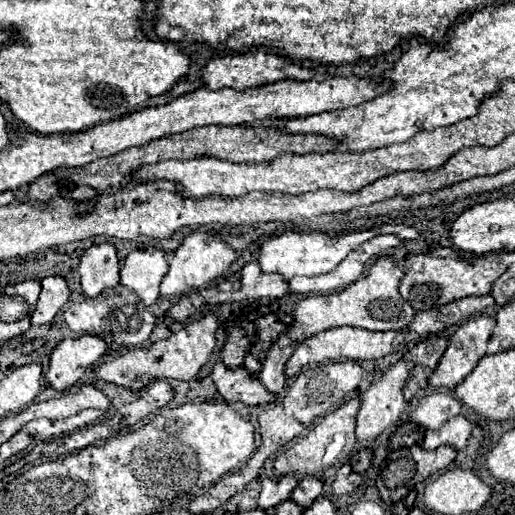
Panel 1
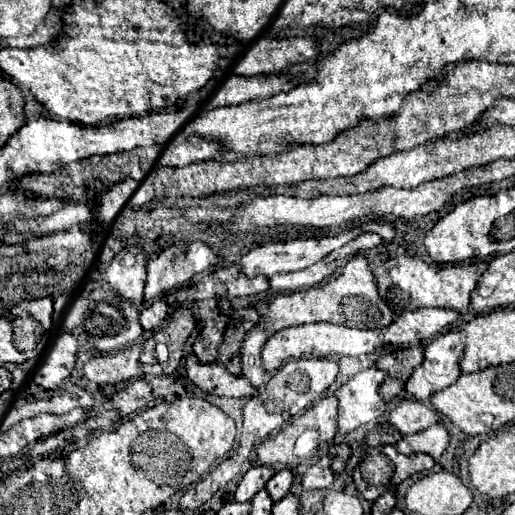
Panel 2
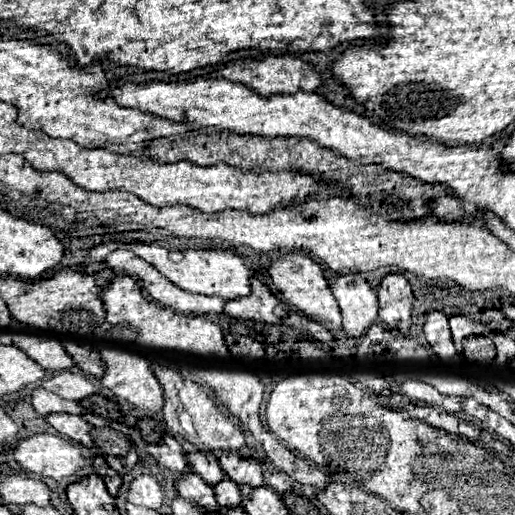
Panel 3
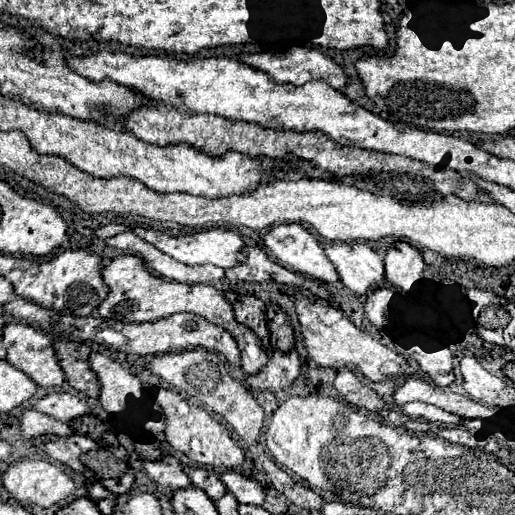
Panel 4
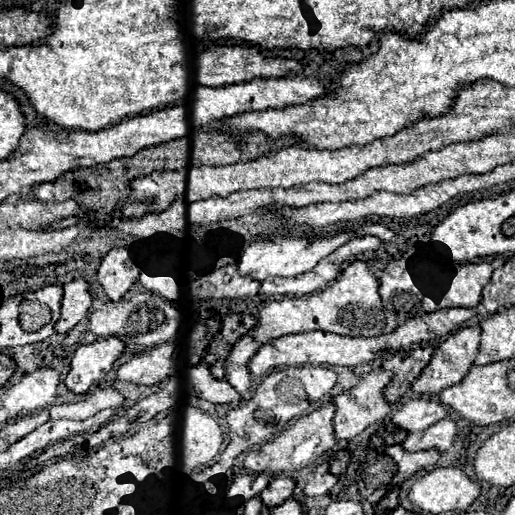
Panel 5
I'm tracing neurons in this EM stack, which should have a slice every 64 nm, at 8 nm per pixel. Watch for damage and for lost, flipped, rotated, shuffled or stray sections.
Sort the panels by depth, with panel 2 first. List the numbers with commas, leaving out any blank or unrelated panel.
2, 5, 1, 3, 4

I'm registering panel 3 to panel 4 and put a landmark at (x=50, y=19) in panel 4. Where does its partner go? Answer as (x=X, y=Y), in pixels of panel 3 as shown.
(x=62, y=45)

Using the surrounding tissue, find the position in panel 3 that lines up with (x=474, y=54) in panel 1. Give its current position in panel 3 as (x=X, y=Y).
(x=50, y=75)

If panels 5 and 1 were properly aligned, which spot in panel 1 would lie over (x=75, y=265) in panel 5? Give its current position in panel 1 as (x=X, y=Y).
(x=49, y=261)

